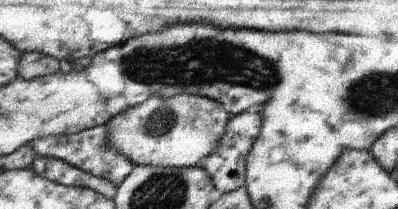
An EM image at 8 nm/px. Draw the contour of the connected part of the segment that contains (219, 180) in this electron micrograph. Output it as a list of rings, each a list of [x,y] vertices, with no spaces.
[[[258,110],[232,115],[226,127],[225,137],[219,142],[218,148],[204,157],[196,166],[204,169],[212,179],[215,189],[232,192],[245,186],[245,159],[252,150],[253,144],[261,133],[262,117]]]

